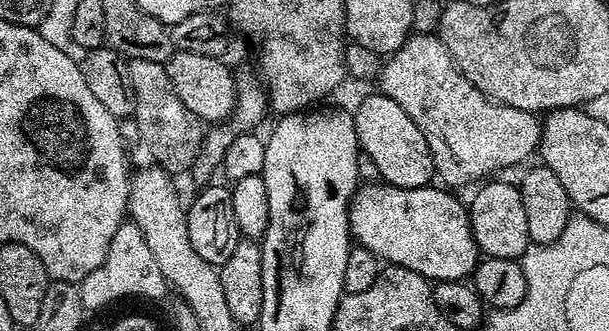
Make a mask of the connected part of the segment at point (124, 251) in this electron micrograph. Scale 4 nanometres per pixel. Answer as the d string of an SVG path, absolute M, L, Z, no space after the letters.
M123 222L112 234L112 242L108 246L106 257L88 278L84 278L80 285L82 289L82 304L88 310L102 308L113 300L122 300L125 296L143 296L146 300L158 300L168 285L160 266L156 266L156 258L152 258L152 250L148 242L144 242L144 234L140 226L133 222Z

